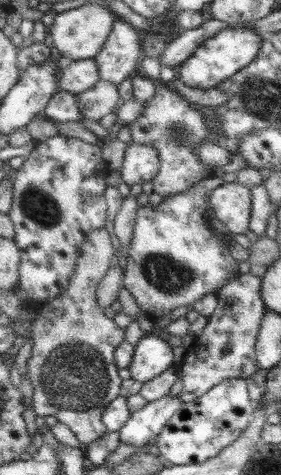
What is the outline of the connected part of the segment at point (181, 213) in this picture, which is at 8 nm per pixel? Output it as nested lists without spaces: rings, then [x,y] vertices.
[[[218,176],[202,179],[194,189],[164,197],[158,206],[147,203],[140,206],[136,215],[136,225],[130,241],[130,251],[126,257],[126,267],[123,272],[123,284],[130,295],[134,297],[141,311],[144,311],[153,320],[168,316],[174,309],[184,306],[192,306],[196,300],[217,291],[226,285],[226,278],[232,272],[238,272],[238,261],[230,255],[229,245],[220,243],[216,235],[212,235],[208,227],[208,203],[209,194],[216,187],[224,183],[224,179]]]

